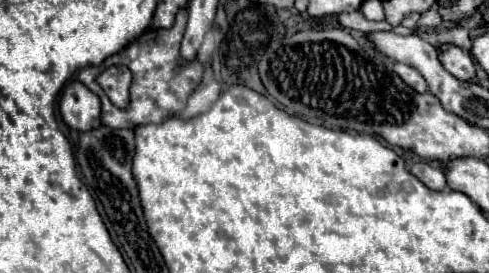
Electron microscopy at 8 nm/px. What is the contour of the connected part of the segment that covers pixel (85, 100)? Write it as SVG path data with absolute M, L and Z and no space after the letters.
M71 81L65 85L63 95L59 99L59 111L63 121L77 129L89 131L101 125L101 101L95 93L91 93L81 81Z

